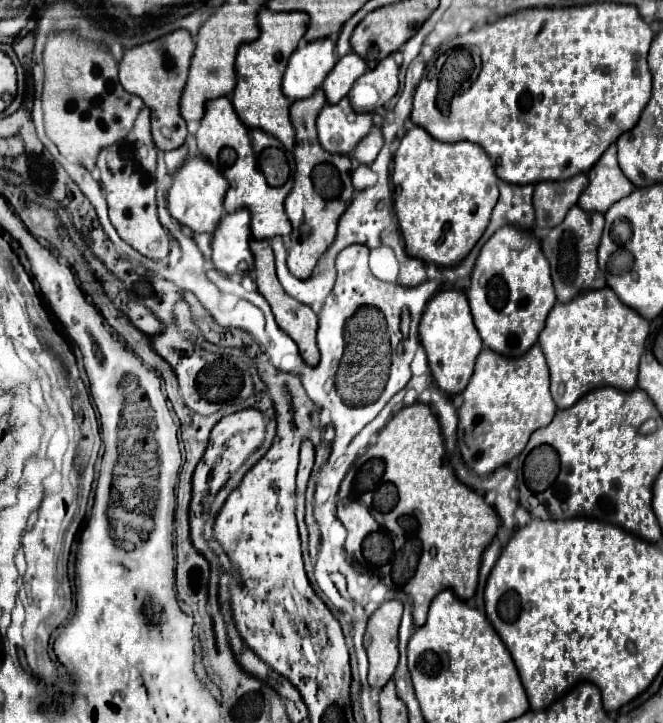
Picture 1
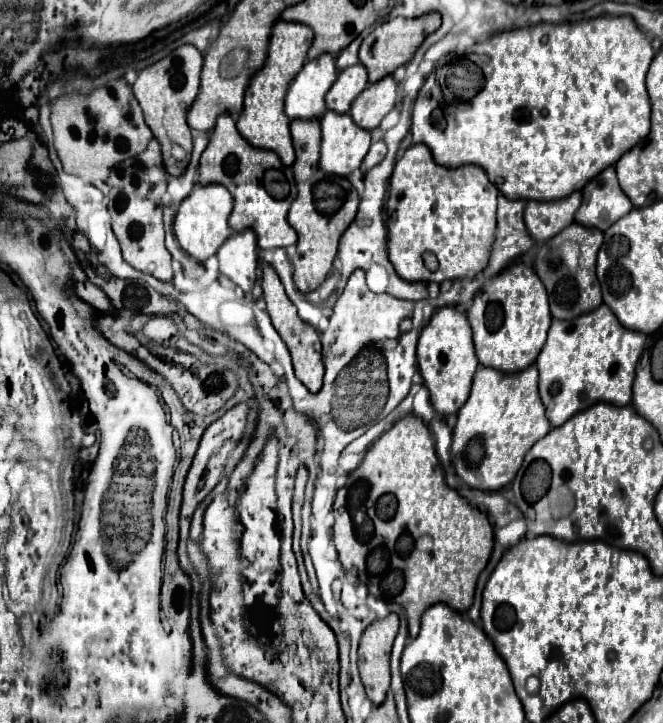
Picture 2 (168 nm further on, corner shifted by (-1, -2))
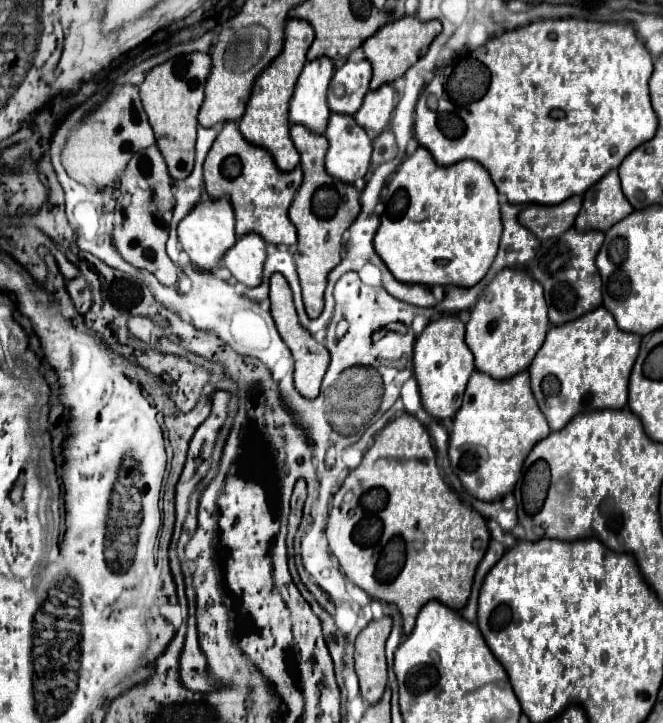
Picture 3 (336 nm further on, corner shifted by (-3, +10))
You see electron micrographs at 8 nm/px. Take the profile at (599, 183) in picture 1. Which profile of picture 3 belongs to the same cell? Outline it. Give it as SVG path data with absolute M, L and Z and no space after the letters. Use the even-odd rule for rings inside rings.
M610 170L594 186L590 186L582 200L582 210L574 224L578 230L606 232L612 224L626 218L634 210L622 192L618 170Z

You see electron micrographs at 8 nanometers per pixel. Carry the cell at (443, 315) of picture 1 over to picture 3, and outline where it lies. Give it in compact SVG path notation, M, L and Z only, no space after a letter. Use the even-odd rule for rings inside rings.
M442 314L438 320L430 320L414 344L414 376L422 404L436 420L452 418L458 412L468 378L474 372L474 354L464 342L464 328L466 326L458 314Z

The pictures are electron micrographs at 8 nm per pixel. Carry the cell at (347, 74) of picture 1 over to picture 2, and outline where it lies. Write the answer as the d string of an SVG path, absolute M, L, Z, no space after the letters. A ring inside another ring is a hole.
M362 64L342 70L326 94L328 110L336 114L348 114L354 98L368 86L368 72Z

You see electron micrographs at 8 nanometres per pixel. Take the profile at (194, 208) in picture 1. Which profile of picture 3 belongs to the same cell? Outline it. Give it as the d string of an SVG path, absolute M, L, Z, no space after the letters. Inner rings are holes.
M228 196L222 198L204 198L200 200L178 224L178 238L184 248L184 252L190 256L192 264L198 266L200 270L212 270L216 262L224 256L228 248L236 242L236 232L234 232L234 212Z

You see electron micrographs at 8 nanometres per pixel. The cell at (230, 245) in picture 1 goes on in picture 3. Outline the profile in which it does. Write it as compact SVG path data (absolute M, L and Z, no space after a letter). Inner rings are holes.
M248 232L236 240L236 244L224 254L224 266L232 272L232 276L246 284L248 288L254 288L262 282L262 264L266 260L266 242L254 234Z

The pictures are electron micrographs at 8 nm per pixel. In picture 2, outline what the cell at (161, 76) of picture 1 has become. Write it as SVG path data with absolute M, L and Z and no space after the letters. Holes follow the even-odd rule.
M186 44L186 46L180 46L176 52L172 52L170 56L166 56L164 60L160 60L160 62L148 66L146 70L142 70L138 74L136 84L134 84L134 96L142 106L146 124L150 126L154 138L162 146L164 168L172 176L182 176L188 162L190 162L188 158L186 160L176 160L172 156L172 146L178 144L180 148L184 148L186 156L190 156L190 152L192 152L192 130L186 122L186 112L198 96L202 64L204 64L202 54L194 46Z

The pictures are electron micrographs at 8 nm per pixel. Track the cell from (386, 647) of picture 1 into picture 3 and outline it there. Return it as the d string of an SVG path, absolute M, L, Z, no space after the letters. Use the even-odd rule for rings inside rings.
M384 616L380 620L372 620L372 624L368 624L356 638L356 674L360 680L360 694L370 704L378 702L380 696L384 694L384 688L386 688L388 676L386 676L384 648L386 648L386 640L390 636L390 630L392 630L392 616Z

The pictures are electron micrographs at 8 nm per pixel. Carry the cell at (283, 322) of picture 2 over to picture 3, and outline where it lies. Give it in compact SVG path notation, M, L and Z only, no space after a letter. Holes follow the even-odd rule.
M278 272L270 278L270 312L272 312L272 318L276 322L276 328L282 336L282 340L286 342L286 346L290 348L292 356L294 356L294 364L296 364L296 370L294 370L294 386L296 390L306 396L306 398L316 398L318 396L318 390L320 390L320 384L322 384L322 378L326 374L326 368L328 368L328 362L330 362L330 354L326 350L324 344L316 342L314 336L300 328L300 322L298 322L298 316L296 316L296 308L294 308L294 302L292 302L292 290L288 286L288 282L284 280L284 276L280 276Z

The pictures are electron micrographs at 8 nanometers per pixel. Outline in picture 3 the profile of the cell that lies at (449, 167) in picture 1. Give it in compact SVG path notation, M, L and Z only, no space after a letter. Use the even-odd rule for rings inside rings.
M418 146L412 156L404 158L388 184L388 198L384 202L386 208L380 216L374 248L400 282L418 282L426 286L472 286L486 276L498 252L502 236L498 200L498 190L482 164L474 160L460 160L452 166L440 166L424 146Z

